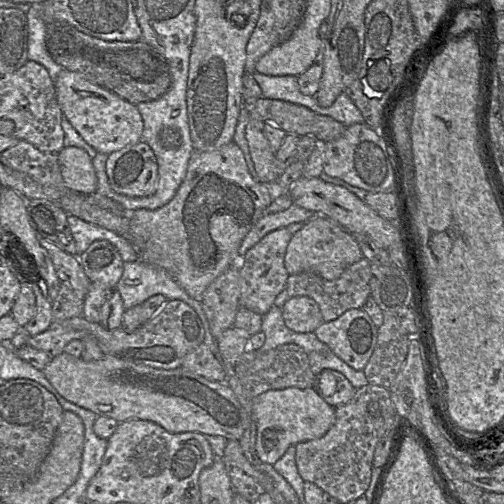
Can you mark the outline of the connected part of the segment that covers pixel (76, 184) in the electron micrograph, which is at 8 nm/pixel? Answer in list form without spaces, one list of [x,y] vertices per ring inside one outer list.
[[[63,147],[58,153],[58,163],[67,188],[82,195],[95,193],[97,177],[88,153],[78,147]]]

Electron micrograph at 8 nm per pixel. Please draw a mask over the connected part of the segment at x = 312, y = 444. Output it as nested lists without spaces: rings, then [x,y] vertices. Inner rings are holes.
[[[369,383],[360,387],[348,403],[335,407],[335,421],[324,436],[295,445],[300,476],[338,501],[354,502],[369,487],[377,443],[392,431],[399,417],[388,388]]]

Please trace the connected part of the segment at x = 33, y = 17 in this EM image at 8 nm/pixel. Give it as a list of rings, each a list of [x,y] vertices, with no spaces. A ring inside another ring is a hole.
[[[31,5],[26,16],[28,22],[28,60],[44,66],[52,81],[55,82],[63,67],[51,58],[47,50],[46,23],[41,17],[39,6]]]

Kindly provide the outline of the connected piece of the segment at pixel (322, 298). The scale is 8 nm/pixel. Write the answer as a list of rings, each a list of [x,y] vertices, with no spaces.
[[[363,257],[361,260],[350,265],[341,276],[335,280],[325,280],[310,272],[289,275],[286,290],[289,298],[295,296],[308,296],[312,298],[317,302],[320,308],[323,321],[333,321],[349,309],[361,309],[367,297],[371,295],[369,286],[371,265],[371,262]]]

